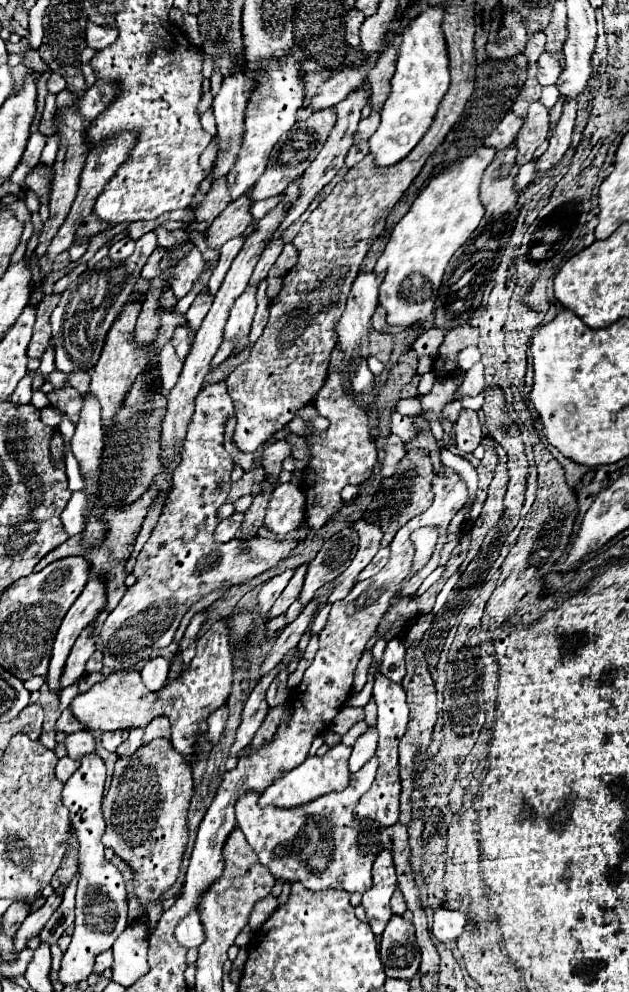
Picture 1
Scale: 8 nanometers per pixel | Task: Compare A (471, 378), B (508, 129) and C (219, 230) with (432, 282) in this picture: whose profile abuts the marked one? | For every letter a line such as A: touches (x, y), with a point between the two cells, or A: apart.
A: apart
B: touches (490, 146)
C: apart

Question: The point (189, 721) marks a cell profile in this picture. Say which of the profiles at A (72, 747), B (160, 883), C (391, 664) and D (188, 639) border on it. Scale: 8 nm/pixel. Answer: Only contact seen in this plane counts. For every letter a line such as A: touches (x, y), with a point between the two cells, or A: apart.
A: touches (91, 730)
B: touches (178, 751)
C: apart
D: touches (194, 653)

